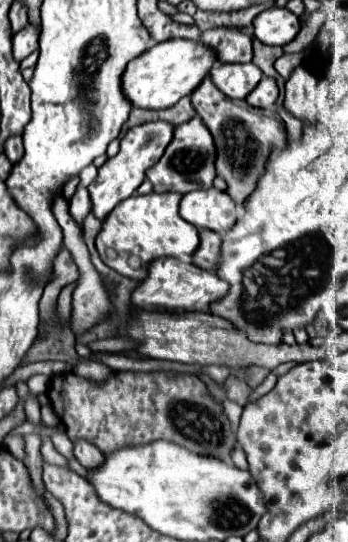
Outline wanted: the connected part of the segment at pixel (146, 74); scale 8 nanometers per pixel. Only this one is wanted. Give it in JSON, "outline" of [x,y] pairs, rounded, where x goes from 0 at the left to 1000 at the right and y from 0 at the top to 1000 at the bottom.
{"outline":[[[489,72],[420,90],[402,105],[368,116],[351,138],[356,179],[397,201],[483,201],[500,197],[529,175],[546,175],[575,149],[598,138],[621,105],[603,90],[569,76],[540,72]]]}

